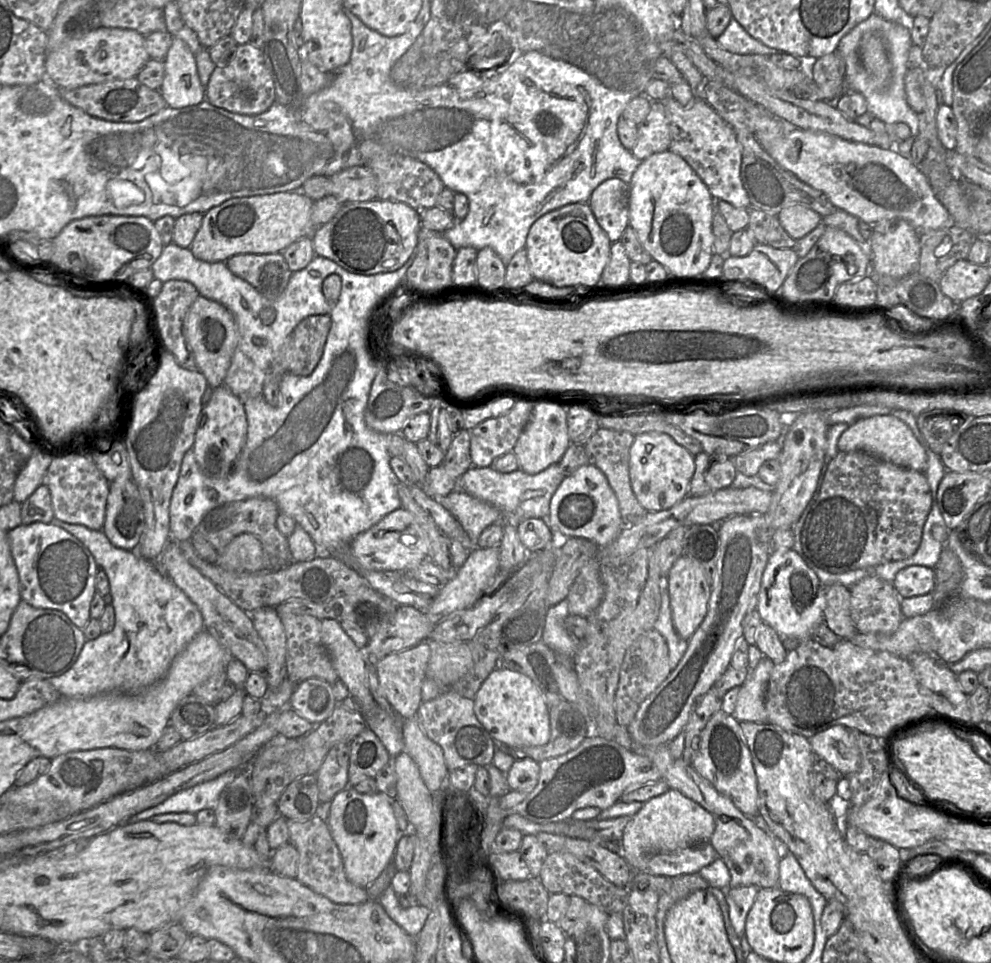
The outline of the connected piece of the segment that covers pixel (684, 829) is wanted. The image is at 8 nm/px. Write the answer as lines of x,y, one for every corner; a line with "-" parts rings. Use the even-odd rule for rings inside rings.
670,788
664,794
644,802
631,818
620,840
621,854
634,871
645,871
646,859
654,854
673,853
709,842
715,829
711,813
680,791

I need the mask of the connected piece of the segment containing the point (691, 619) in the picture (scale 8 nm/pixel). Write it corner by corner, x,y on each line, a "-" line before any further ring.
680,555
667,575
666,589
670,598
674,628
681,638
689,640
708,611
711,587
703,568
695,559

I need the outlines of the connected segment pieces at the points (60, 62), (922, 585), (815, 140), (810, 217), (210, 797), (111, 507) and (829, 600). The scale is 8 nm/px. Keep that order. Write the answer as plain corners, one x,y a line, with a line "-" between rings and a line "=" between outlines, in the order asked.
100,27
47,53
45,74
47,80
57,88
75,89
115,79
136,77
149,59
145,36
134,30
=
918,565
906,567
896,574
892,585
901,599
931,593
935,587
935,570
=
793,127
780,141
771,143
769,155
801,181
823,192
836,209
867,224
874,225
885,219
898,218
905,220
919,233
955,225
947,209
935,197
926,175
911,162
908,155
903,155
896,149
883,149
824,132
=
790,204
777,214
777,219
784,230
795,240
811,232
823,218
803,204
=
235,771
226,772
215,779
182,790
164,802
134,815
130,822
150,820
156,815
166,813
192,813
195,815
203,809
215,810
220,793
233,780
235,773
=
133,479
110,483
103,532
116,547
136,551
145,529
143,504
=
841,584
825,586
823,620
841,639
852,639
858,631
851,616
850,591

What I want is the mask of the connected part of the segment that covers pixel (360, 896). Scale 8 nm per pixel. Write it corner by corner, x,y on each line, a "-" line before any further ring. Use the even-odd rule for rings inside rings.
314,815
307,821
288,820
289,843
299,853
297,879
314,892
337,904
361,904
369,900
367,888
350,882
345,874
343,860
327,821

